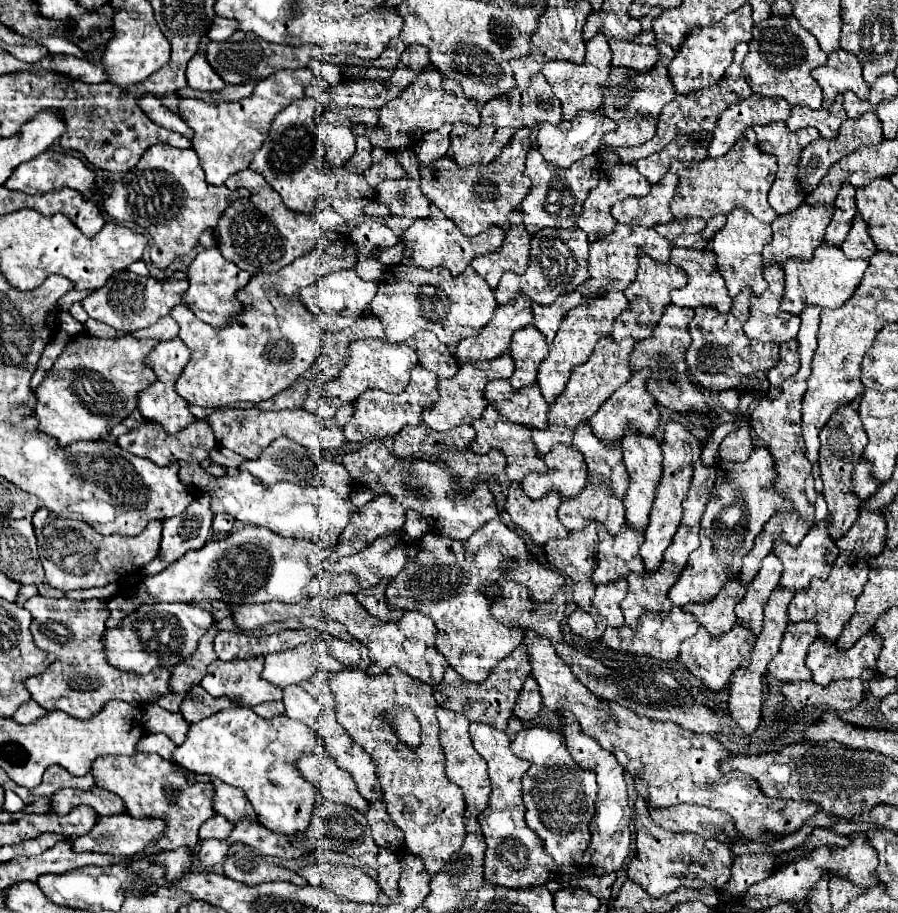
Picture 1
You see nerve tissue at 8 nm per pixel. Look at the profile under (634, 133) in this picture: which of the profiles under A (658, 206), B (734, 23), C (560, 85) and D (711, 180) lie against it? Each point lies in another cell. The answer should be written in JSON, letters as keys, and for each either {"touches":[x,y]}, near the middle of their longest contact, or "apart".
{"A":"apart","B":{"touches":[669,74]},"C":{"touches":[602,86]},"D":"apart"}

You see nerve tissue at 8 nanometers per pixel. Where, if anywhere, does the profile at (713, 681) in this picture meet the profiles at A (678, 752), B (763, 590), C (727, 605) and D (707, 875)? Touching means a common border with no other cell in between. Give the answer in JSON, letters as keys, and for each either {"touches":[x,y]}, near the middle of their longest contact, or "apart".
{"A":"apart","B":{"touches":[747,626]},"C":{"touches":[719,633]},"D":"apart"}

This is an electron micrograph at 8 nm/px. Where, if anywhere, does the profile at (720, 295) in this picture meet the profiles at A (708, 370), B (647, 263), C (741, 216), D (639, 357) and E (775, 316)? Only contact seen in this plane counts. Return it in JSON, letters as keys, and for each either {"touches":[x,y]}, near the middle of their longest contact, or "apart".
{"A":{"touches":[716,308]},"B":{"touches":[682,286]},"C":{"touches":[721,273]},"D":{"touches":[682,306]},"E":"apart"}

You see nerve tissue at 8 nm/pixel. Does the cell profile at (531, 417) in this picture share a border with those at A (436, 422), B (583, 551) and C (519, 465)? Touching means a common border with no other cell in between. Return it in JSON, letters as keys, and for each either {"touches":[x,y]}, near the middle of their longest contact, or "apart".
{"A":{"touches":[488,384]},"B":"apart","C":{"touches":[508,418]}}

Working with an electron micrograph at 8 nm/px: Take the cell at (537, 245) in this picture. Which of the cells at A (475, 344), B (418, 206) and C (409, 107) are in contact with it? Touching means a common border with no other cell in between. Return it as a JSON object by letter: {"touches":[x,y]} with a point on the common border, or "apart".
{"A":{"touches":[516,295]},"B":"apart","C":"apart"}

